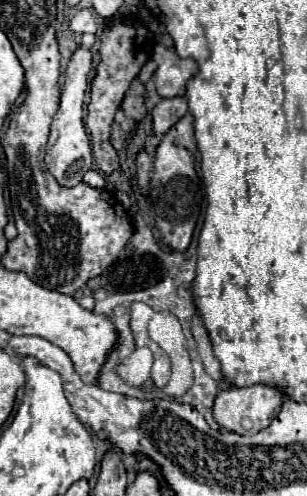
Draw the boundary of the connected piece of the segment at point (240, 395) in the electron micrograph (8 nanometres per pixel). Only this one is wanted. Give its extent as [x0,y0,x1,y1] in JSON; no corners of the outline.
[213,384,283,436]

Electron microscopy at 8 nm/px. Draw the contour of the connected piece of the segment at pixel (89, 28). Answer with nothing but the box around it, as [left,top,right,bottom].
[69,10,97,34]

